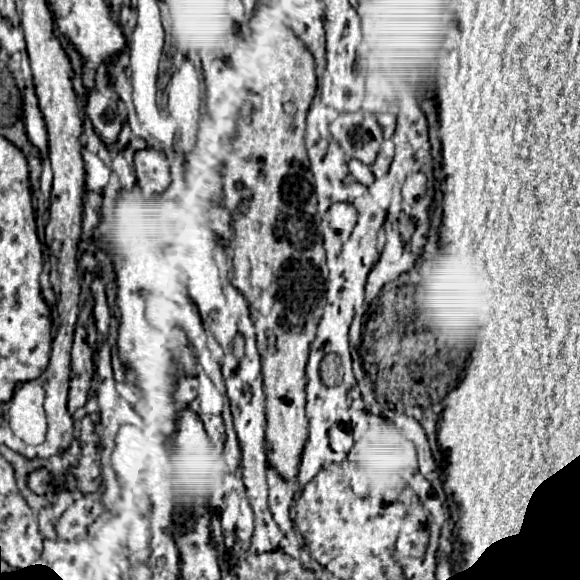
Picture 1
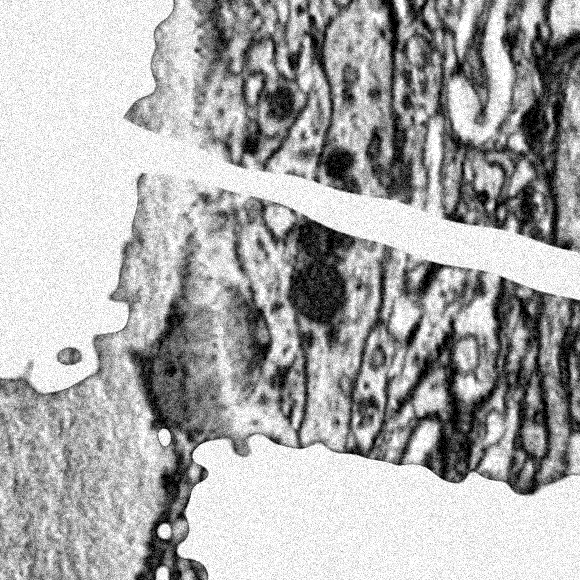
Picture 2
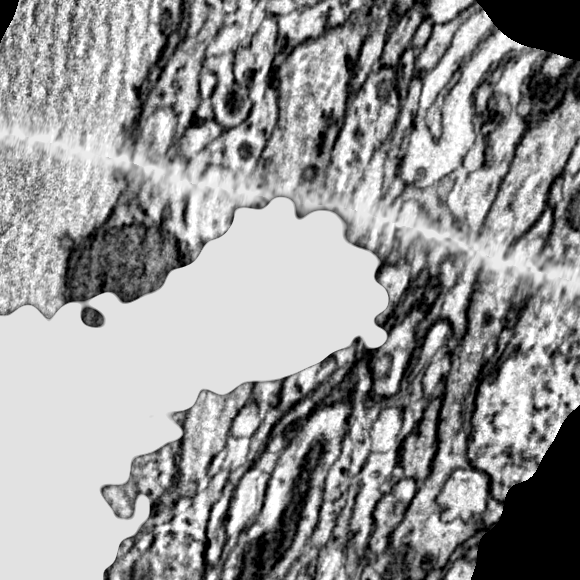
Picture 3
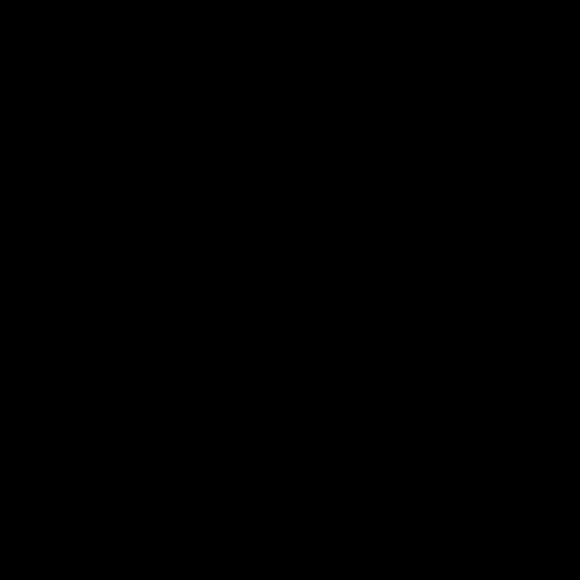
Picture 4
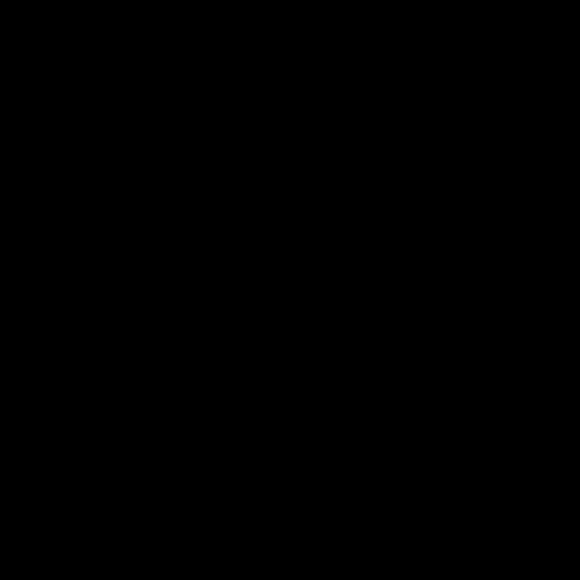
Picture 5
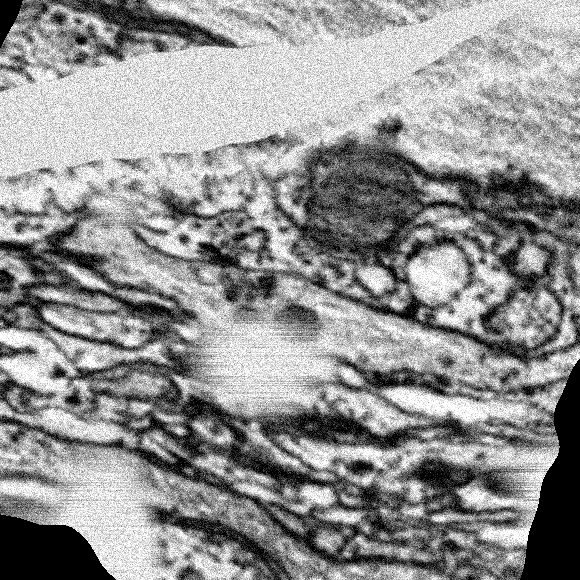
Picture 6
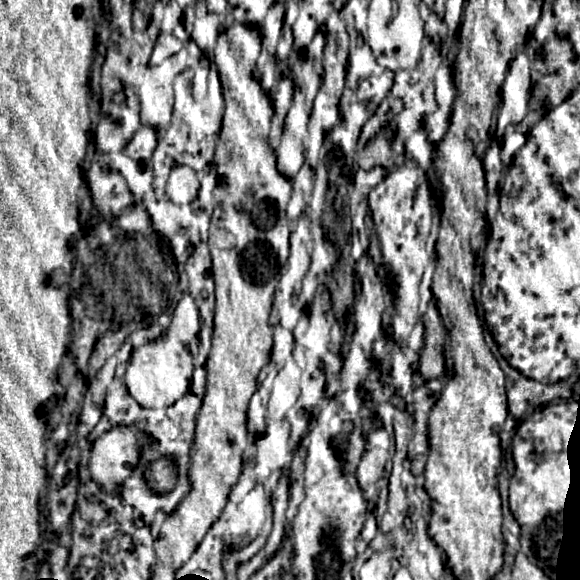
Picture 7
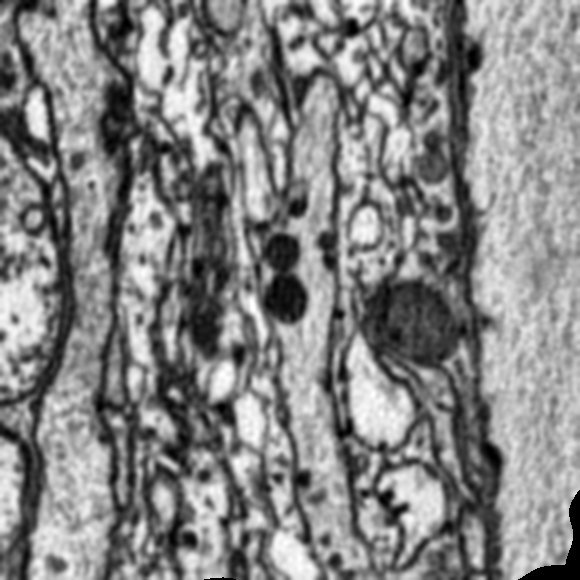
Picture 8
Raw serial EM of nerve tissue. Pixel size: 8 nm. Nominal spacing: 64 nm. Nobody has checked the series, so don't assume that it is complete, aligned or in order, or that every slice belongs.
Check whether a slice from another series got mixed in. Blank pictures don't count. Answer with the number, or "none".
none

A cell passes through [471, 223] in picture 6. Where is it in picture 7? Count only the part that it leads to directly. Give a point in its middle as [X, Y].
[107, 374]

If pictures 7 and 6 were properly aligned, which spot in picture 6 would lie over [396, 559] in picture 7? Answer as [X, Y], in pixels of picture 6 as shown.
[516, 547]

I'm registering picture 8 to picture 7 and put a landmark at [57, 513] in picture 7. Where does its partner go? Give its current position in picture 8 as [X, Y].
[475, 560]

